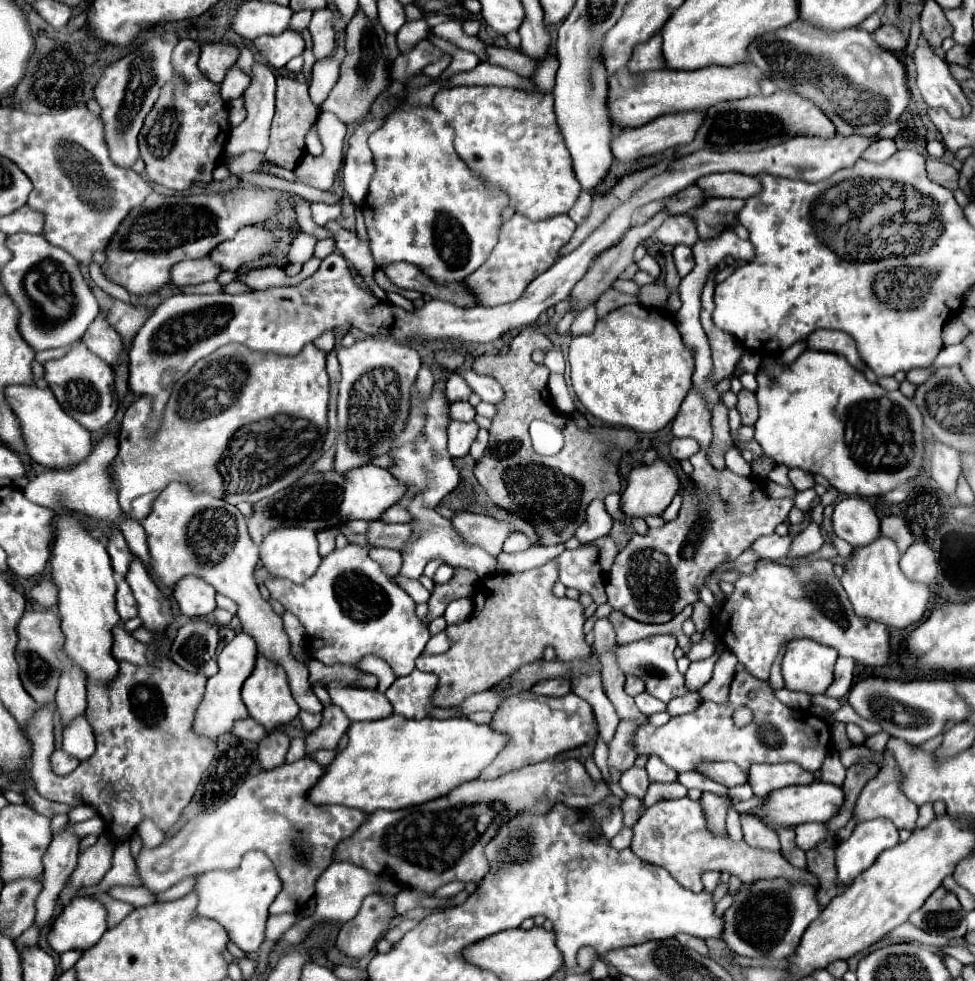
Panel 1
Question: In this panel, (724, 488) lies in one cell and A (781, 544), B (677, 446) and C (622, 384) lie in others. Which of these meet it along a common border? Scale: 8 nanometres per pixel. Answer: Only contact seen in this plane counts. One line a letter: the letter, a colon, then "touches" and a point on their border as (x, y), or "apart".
A: touches (761, 536)
B: touches (691, 438)
C: touches (681, 405)

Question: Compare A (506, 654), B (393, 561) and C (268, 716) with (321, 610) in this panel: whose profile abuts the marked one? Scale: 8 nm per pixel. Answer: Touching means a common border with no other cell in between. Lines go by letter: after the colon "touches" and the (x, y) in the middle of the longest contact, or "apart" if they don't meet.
A: touches (416, 660)
B: touches (380, 565)
C: apart

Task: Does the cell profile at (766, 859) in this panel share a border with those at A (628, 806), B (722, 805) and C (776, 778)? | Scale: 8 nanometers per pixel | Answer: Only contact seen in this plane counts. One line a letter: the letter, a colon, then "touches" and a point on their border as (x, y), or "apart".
A: touches (638, 818)
B: touches (707, 822)
C: apart

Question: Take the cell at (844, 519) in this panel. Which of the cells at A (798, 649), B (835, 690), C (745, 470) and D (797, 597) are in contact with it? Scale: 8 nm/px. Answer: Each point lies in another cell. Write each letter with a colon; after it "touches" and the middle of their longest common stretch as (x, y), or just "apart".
A: apart
B: apart
C: apart
D: apart

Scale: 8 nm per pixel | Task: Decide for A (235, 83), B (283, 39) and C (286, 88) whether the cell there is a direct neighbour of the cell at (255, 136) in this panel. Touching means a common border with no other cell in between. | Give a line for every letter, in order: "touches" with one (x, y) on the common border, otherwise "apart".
A: touches (247, 87)
B: touches (268, 65)
C: touches (273, 115)

